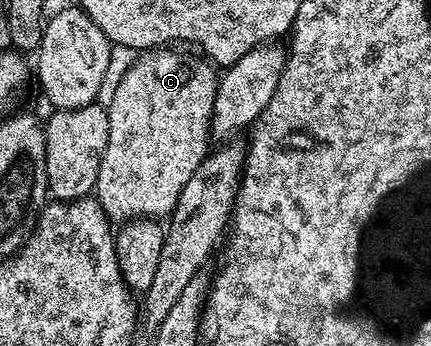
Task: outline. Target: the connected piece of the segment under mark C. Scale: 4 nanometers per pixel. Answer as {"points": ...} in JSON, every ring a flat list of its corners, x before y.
{"points":[[174,46,149,49,135,59,124,78,120,78,120,86,116,86,116,94,112,94,112,102,106,108,108,146,100,162,96,199,106,211,107,220,125,222,139,218,166,218,173,212,182,187,192,174,196,174,208,155,206,140,211,139,210,115,214,112,219,79,215,65,209,60]]}

